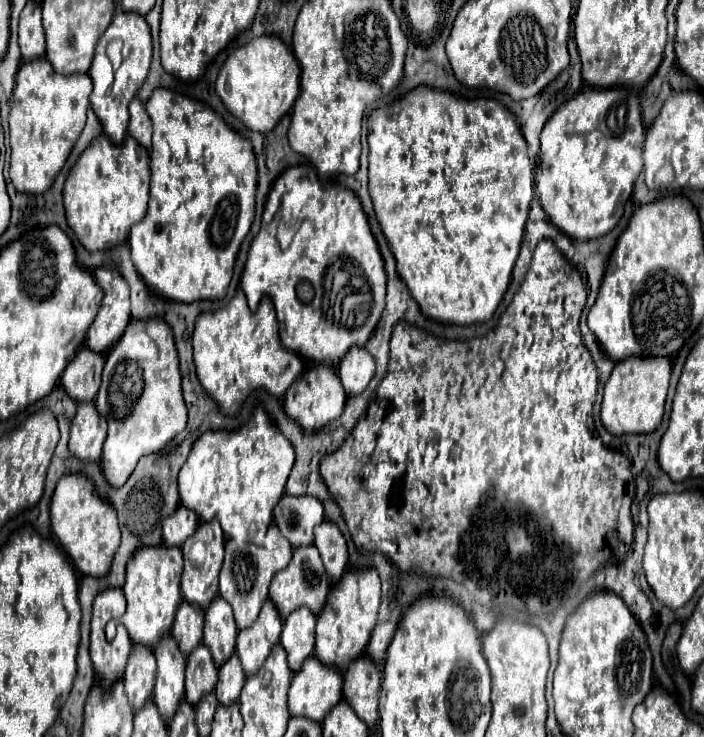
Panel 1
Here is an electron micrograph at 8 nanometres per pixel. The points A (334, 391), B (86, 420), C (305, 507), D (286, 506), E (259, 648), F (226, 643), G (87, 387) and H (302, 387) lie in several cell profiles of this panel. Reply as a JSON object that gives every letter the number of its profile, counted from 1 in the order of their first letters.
{"A":1,"B":2,"C":3,"D":3,"E":4,"F":5,"G":6,"H":1}

